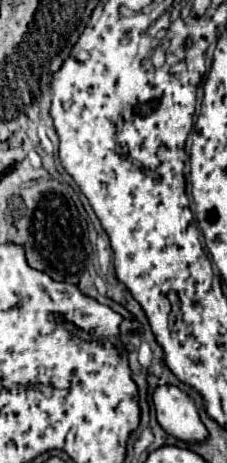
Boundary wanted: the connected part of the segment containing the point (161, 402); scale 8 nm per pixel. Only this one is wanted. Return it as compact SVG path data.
M171 384L157 386L153 404L157 422L167 434L183 442L203 442L203 438L207 438L207 428L199 418L197 404L181 388Z

